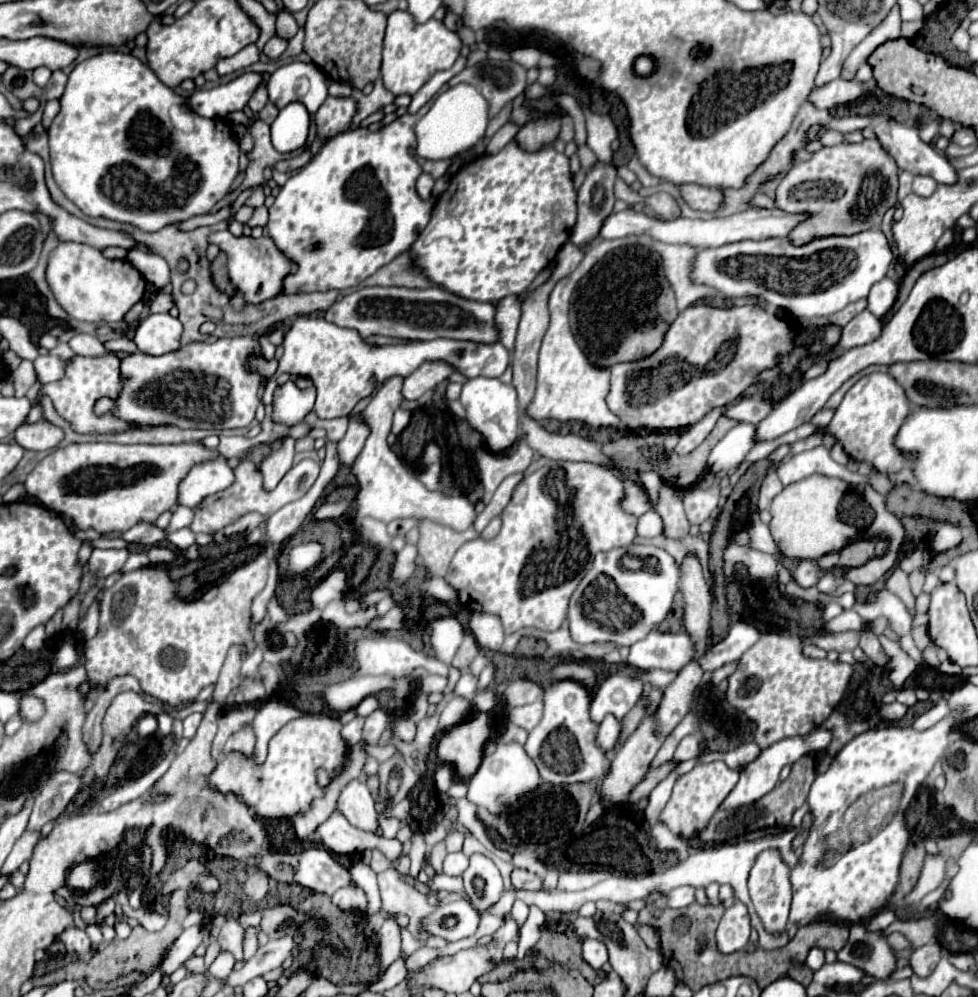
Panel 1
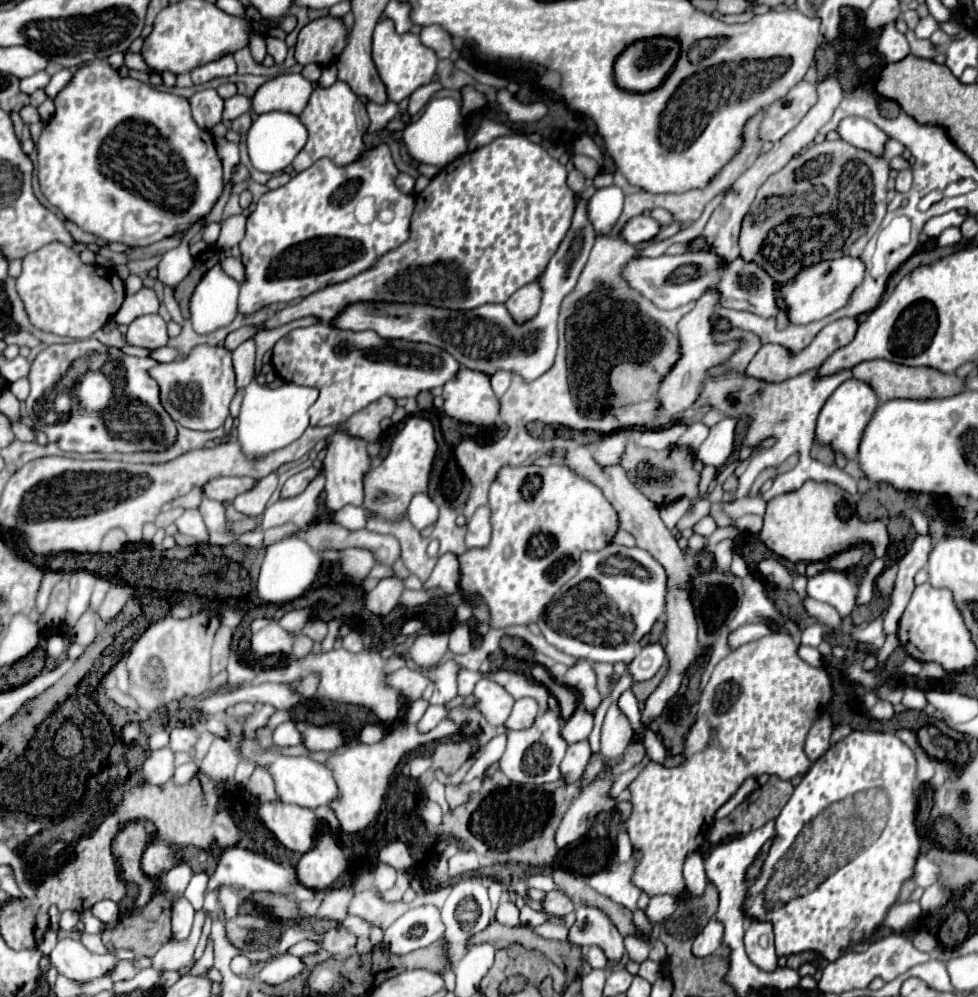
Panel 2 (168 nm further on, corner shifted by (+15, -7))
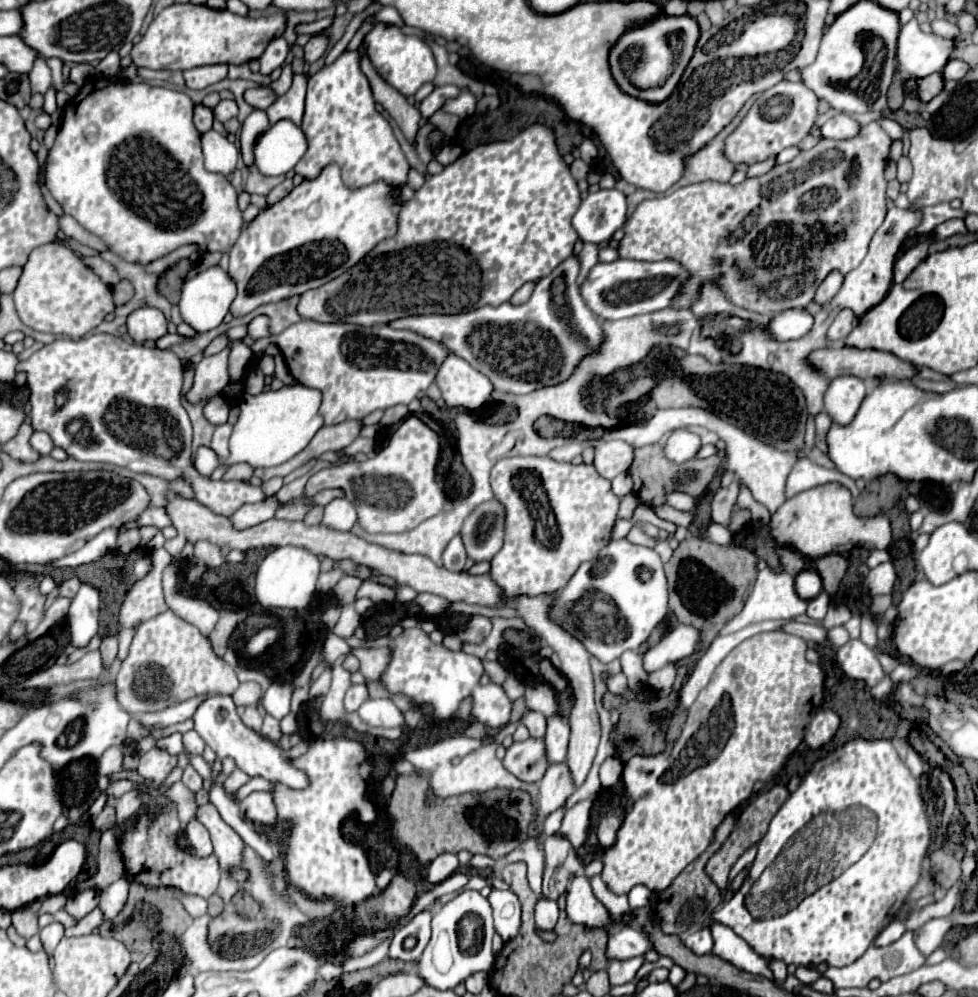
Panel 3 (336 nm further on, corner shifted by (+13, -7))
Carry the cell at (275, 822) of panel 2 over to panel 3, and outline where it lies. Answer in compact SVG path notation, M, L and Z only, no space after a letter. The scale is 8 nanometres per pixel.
M252 792L248 798L240 802L242 818L262 824L276 824L278 812L274 808L274 800L270 792Z

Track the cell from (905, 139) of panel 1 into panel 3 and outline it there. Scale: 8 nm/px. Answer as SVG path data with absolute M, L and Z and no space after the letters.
M836 114L822 126L822 136L824 138L834 138L834 140L846 140L850 136L858 136L860 124L848 116L848 114Z

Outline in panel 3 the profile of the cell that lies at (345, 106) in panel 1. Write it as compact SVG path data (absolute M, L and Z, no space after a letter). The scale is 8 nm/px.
M358 50L342 52L334 64L324 66L308 80L302 132L308 138L308 152L294 170L304 178L316 178L326 164L336 162L348 188L360 188L376 180L394 186L404 186L408 182L410 166L388 120L376 112L368 80L360 72Z

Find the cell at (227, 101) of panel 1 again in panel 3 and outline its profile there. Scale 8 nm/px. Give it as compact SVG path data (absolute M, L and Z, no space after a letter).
M196 104L196 108L194 108L194 124L196 124L198 132L204 134L204 132L212 130L212 122L214 122L212 108L206 108L202 104Z

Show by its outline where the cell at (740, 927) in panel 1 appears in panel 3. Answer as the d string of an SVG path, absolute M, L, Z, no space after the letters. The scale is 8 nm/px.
M694 928L690 930L686 936L682 936L684 944L698 956L702 954L710 954L712 952L712 946L714 946L714 940L712 940L712 932L710 928Z

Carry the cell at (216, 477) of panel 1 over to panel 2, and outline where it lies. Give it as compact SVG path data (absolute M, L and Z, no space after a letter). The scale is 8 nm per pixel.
M220 478L206 484L204 494L212 500L234 500L238 494L252 490L256 484L256 478Z

